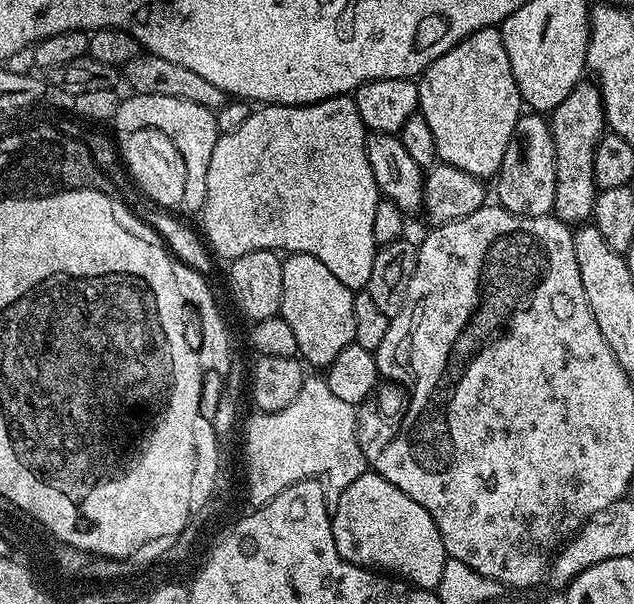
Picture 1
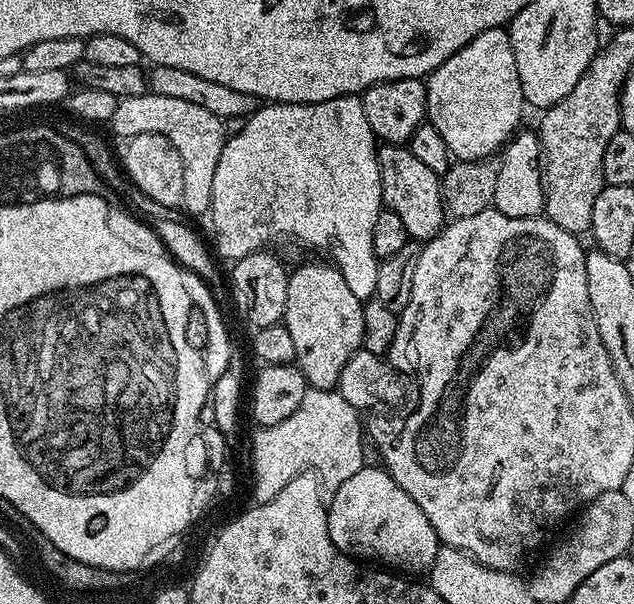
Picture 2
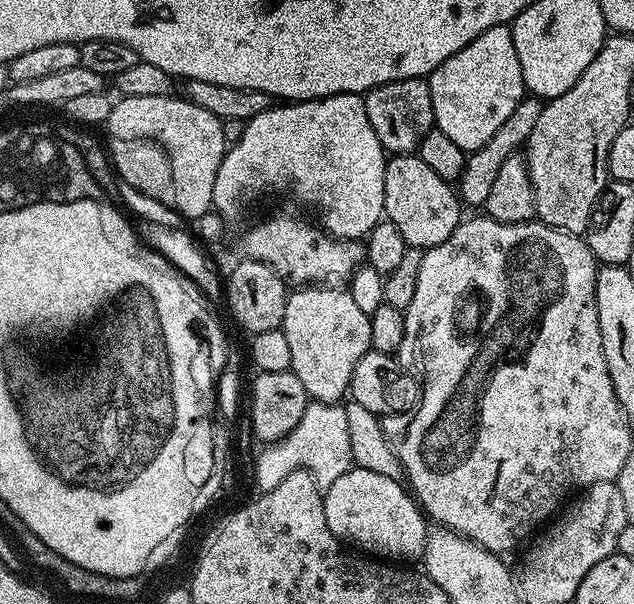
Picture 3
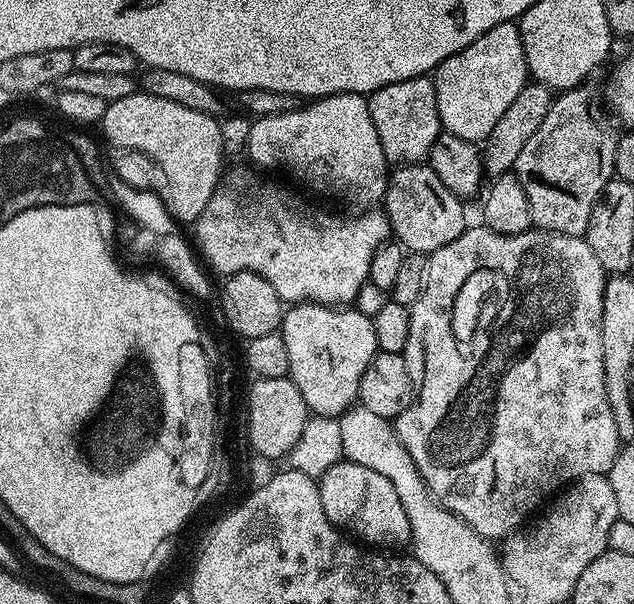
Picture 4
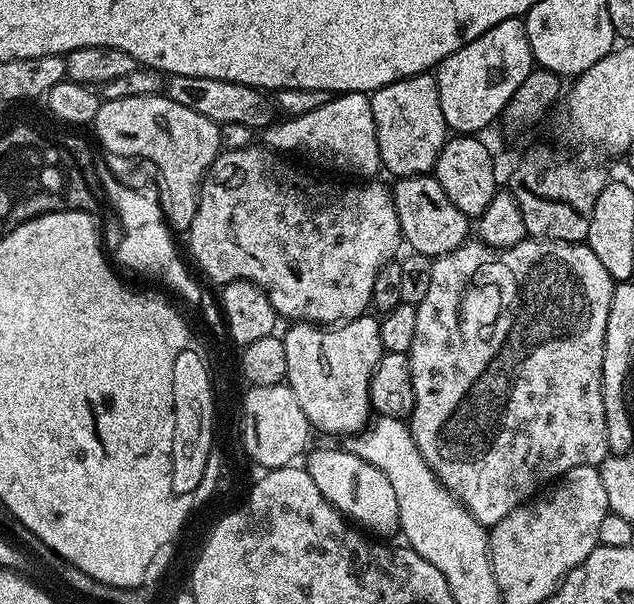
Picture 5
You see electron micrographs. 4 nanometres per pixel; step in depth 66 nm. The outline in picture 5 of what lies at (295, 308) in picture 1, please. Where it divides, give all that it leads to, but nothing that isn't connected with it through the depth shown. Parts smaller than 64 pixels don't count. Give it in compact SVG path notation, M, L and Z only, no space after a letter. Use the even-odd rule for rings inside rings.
M365 314L327 330L307 322L296 322L289 328L292 329L282 336L286 346L286 383L294 390L294 398L298 398L309 425L315 431L317 428L343 438L359 433L369 423L372 412L370 378L385 353L379 319Z

